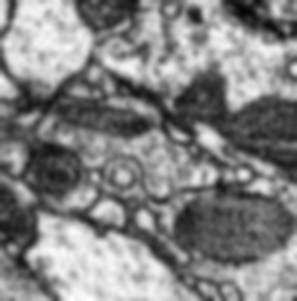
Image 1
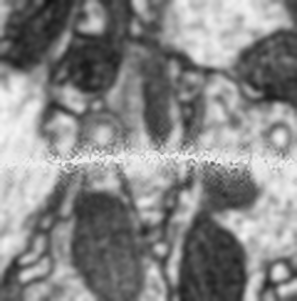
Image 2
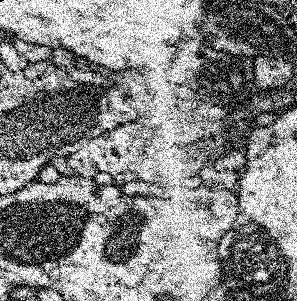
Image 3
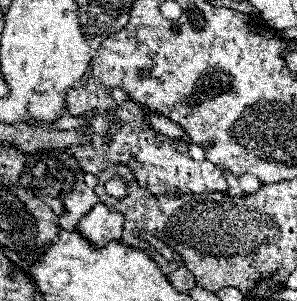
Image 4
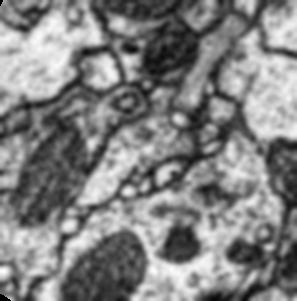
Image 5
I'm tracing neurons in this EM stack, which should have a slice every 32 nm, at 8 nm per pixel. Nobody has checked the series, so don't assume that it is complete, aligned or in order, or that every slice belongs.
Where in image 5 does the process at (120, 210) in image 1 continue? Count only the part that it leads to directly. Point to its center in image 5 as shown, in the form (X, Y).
(99, 72)

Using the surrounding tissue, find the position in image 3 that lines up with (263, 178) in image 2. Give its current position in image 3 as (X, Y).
(136, 268)

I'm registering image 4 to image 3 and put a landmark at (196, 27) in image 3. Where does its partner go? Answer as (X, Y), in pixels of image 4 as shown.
(55, 233)

